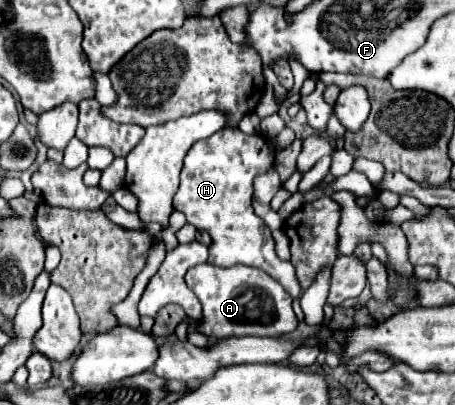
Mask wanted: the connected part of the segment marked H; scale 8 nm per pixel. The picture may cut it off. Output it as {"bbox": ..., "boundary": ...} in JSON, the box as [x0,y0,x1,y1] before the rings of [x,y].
{"bbox":[174,128,300,298],"boundary":[[[224,128],[216,134],[212,134],[206,140],[196,142],[190,152],[184,158],[184,168],[182,168],[182,176],[180,176],[180,188],[174,196],[174,208],[180,210],[186,216],[186,222],[196,226],[202,232],[208,232],[212,238],[210,244],[210,256],[208,256],[208,264],[212,266],[234,266],[234,264],[246,264],[246,266],[254,266],[264,270],[266,274],[270,274],[272,278],[276,278],[290,294],[292,298],[300,296],[300,286],[294,274],[294,266],[290,262],[282,262],[276,258],[275,242],[272,237],[270,228],[264,224],[264,220],[260,216],[254,214],[252,210],[252,180],[256,174],[268,170],[272,166],[272,156],[268,150],[268,142],[264,136],[260,134],[244,134],[238,128]]]}

